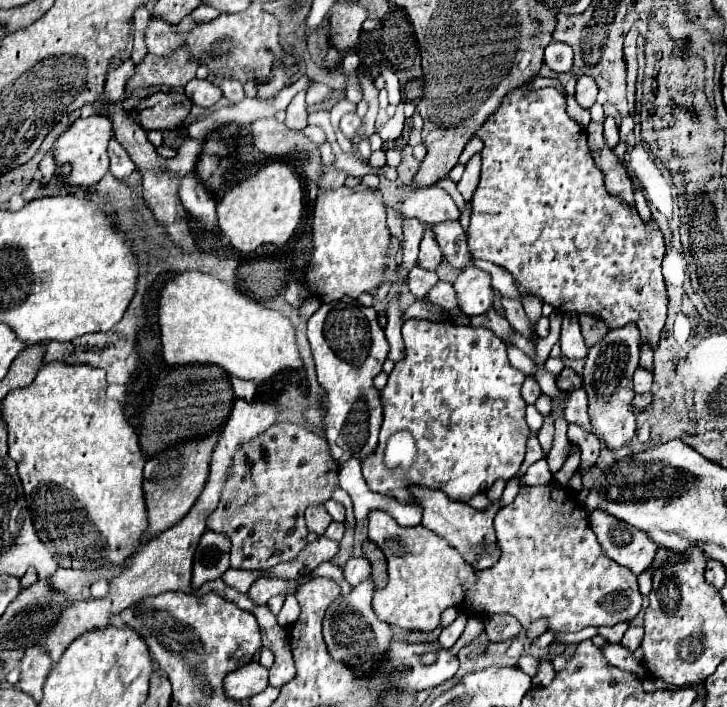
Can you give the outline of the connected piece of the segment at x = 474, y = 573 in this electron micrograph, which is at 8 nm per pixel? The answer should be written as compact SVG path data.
M550 482L542 486L524 486L524 490L520 488L514 502L496 512L494 530L500 558L492 568L476 570L458 554L456 548L448 546L442 538L436 538L422 524L402 528L382 510L368 512L368 538L384 552L388 560L388 586L374 590L374 614L390 626L432 632L438 628L440 614L452 606L476 618L510 614L518 618L524 630L538 620L546 620L548 630L558 636L578 632L586 626L614 626L618 622L630 622L640 612L642 594L638 592L636 576L628 568L618 566L602 554L596 534L588 524L586 508L578 504L564 486Z

